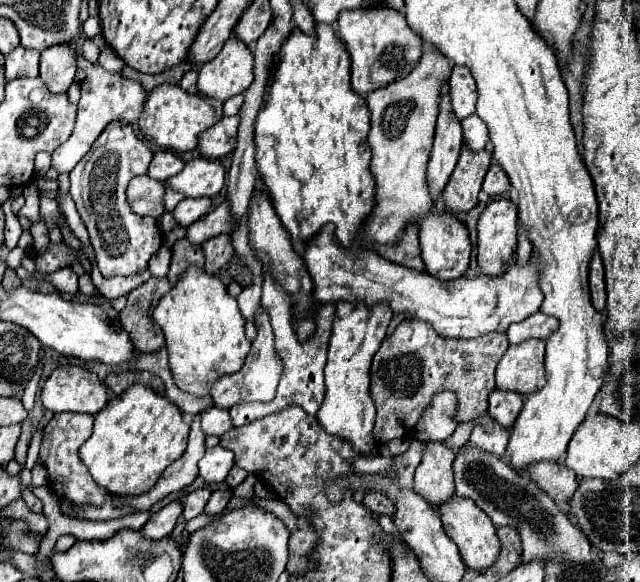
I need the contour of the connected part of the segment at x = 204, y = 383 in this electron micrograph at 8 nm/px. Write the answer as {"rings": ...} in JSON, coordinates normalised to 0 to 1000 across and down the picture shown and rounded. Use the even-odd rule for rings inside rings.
{"rings":[[[295,455],[273,493],[252,510],[239,531],[239,548],[255,565],[273,658],[302,679],[323,679],[336,648],[373,637],[392,600],[370,514],[355,503],[342,476],[327,473],[308,455]]]}

